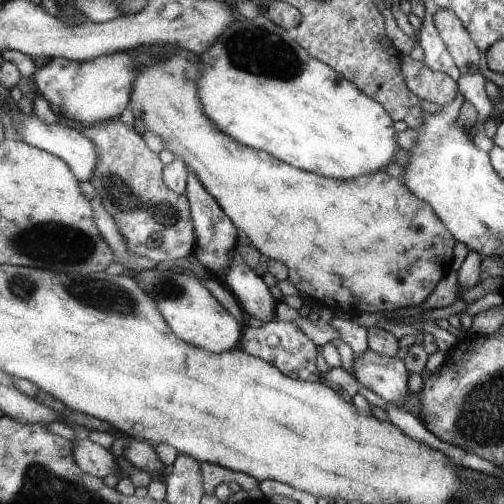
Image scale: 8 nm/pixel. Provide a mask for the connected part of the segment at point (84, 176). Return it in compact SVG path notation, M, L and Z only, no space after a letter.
M19 110L19 115L20 115L20 118L22 118L22 120L20 120L20 122L22 122L22 127L21 128L16 128L13 125L13 121L11 121L10 123L7 123L7 125L9 127L11 127L11 128L14 128L14 129L18 130L19 133L22 135L22 138L24 138L24 142L29 143L30 146L39 147L43 151L49 151L50 154L57 155L58 158L65 159L65 161L67 163L69 163L69 167L73 170L73 173L75 175L77 175L77 177L79 179L82 179L82 182L88 182L88 181L91 181L93 179L93 174L94 174L94 171L97 169L97 162L98 162L97 146L94 144L94 141L93 140L90 140L85 134L82 134L82 131L78 131L78 128L77 127L74 127L73 125L68 124L68 123L64 123L64 122L62 122L60 120L57 122L57 124L48 125L48 124L43 124L42 122L40 122L40 120L38 120L38 117L36 116L36 114L34 116L25 116Z

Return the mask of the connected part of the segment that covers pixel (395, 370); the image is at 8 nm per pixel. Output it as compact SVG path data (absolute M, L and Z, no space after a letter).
M372 349L354 355L353 375L361 386L378 394L385 402L405 409L408 398L408 368L398 357L385 357Z

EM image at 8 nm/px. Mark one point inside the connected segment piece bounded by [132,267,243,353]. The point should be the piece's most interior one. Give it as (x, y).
(195, 316)

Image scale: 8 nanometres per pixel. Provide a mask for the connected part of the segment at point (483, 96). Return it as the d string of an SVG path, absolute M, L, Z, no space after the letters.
M478 72L470 75L462 75L462 78L456 81L459 93L466 98L468 102L471 102L478 111L478 121L474 127L484 130L482 125L489 119L490 114L492 114L495 109L488 98L484 76Z

